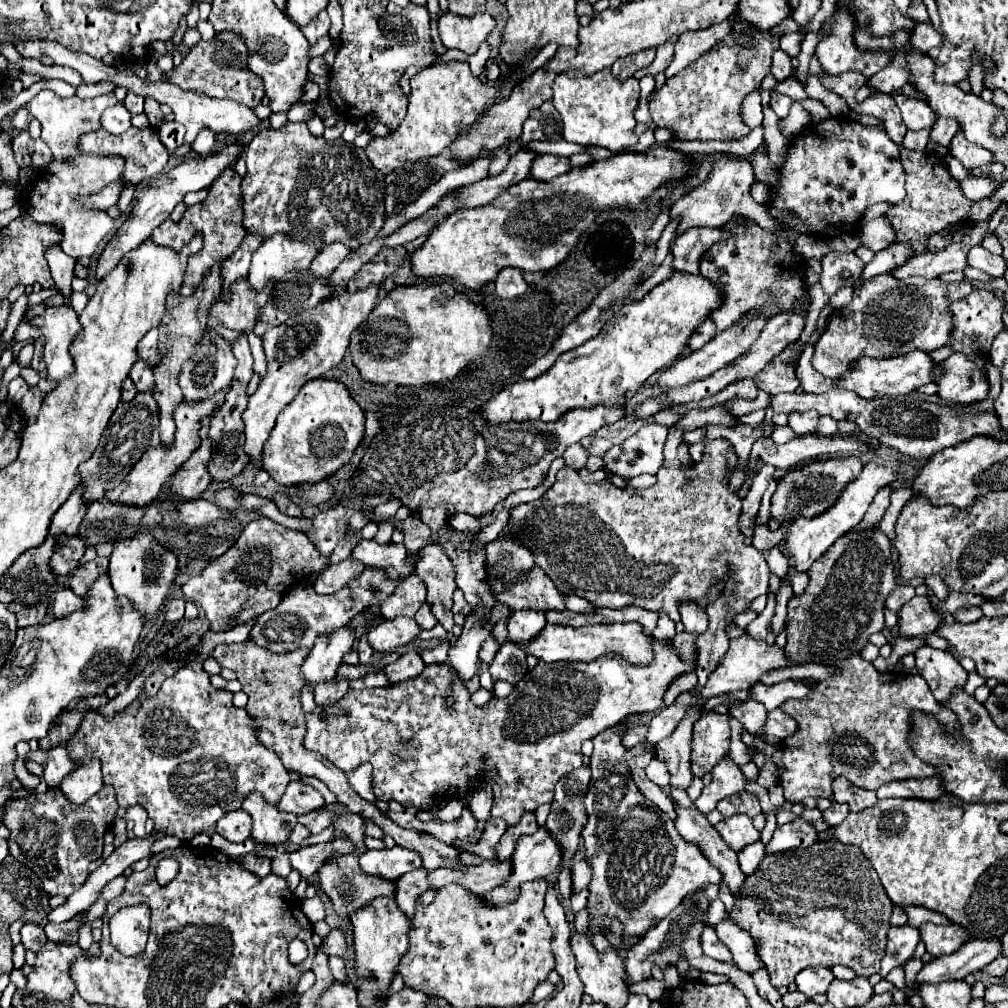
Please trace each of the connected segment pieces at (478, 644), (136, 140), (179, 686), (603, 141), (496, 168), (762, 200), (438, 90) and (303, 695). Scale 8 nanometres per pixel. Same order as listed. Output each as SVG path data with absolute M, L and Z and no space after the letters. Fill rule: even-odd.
M497 601L497 607L493 607L493 611L489 611L489 621L485 619L485 615L469 615L465 619L463 625L463 633L461 637L455 641L455 645L449 651L447 663L457 669L457 677L463 675L463 681L471 679L473 675L477 675L477 653L483 647L483 643L487 641L487 637L493 631L493 625L499 619L509 617L511 609L507 609L501 601Z
M131 127L129 131L121 133L121 135L111 135L107 133L105 129L99 129L95 133L87 133L81 137L81 149L83 151L89 151L89 153L101 153L101 155L107 155L107 153L117 153L117 155L123 155L127 159L127 167L125 167L125 173L123 173L123 179L125 183L143 183L145 179L151 179L155 177L157 173L163 171L163 167L167 165L169 161L169 151L167 147L159 141L157 137L157 129L155 127L145 127L145 129L139 129L139 127Z
M199 661L179 667L173 677L163 681L157 695L143 695L143 703L135 715L117 713L107 721L97 711L89 711L75 737L67 743L67 751L73 761L99 759L103 763L103 781L105 785L115 787L119 805L143 805L159 833L175 835L181 841L205 833L227 811L239 809L253 791L259 791L271 805L279 803L287 783L291 781L281 759L257 741L257 721L249 717L245 709L233 705L231 691L215 689L211 685L209 675L203 671Z
M611 69L597 71L593 75L575 75L575 71L567 71L555 77L553 81L553 105L563 117L563 139L569 143L577 145L599 145L605 147L613 153L625 149L625 147L635 147L637 145L637 135L633 133L635 127L635 117L633 111L639 103L639 81L635 77L629 77L625 81L617 79Z
M499 147L495 153L495 159L489 167L489 175L499 175L507 167L507 161L509 161L509 155L505 153L505 147Z
M754 181L751 186L751 196L759 204L767 204L770 199L770 188L760 181Z
M439 61L431 67L425 67L415 77L411 77L409 111L401 125L389 137L373 139L365 151L371 163L383 173L391 173L407 161L417 163L419 159L441 155L443 149L457 137L457 133L469 127L485 109L485 105L497 97L497 93L497 89L481 83L471 73L467 61Z
M310 685L303 686L300 693L300 700L302 708L306 714L313 712L316 708L314 702L314 691Z

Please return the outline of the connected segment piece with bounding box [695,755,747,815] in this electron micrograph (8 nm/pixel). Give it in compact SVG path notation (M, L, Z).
M725 755L725 759L721 759L717 767L713 767L711 775L713 775L713 783L705 787L701 797L695 801L695 807L705 815L715 809L715 803L719 799L723 799L725 795L743 791L747 783L745 775L741 773L741 767L731 759L731 755Z

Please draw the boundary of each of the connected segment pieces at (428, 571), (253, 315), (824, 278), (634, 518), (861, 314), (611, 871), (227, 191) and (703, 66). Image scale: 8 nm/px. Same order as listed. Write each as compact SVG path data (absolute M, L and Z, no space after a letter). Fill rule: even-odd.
M439 543L425 545L420 550L415 573L426 585L426 602L430 604L437 621L447 631L451 631L453 629L451 607L457 583L453 575L453 563L449 563L449 557L445 555L445 551L441 551Z
M247 281L235 283L231 287L229 301L217 299L215 305L209 309L209 323L207 329L215 335L221 335L227 343L237 343L239 335L245 329L253 329L257 323L257 311L269 301L273 285L267 285L263 291L253 291Z
M829 251L823 259L823 273L821 273L821 287L827 293L827 297L833 297L841 287L853 285L865 263L855 253L839 253Z
M669 431L663 449L665 463L657 473L657 483L643 491L631 487L619 489L609 479L603 479L599 483L585 483L575 469L563 467L557 471L553 487L541 499L523 503L511 513L509 527L517 537L525 539L525 545L529 549L533 549L537 565L553 579L561 593L575 593L599 607L621 609L625 605L639 605L649 611L667 613L675 623L679 623L681 603L705 599L709 595L709 589L715 583L723 581L723 593L719 599L705 607L709 627L697 637L697 675L701 685L707 679L709 669L715 669L717 661L729 649L727 625L731 619L737 613L747 611L755 597L769 591L769 567L765 563L765 557L753 545L745 545L745 535L741 533L743 499L739 497L739 491L731 489L731 483L725 479L729 471L727 451L733 449L731 441L719 437L706 442L703 452L710 453L704 453L702 460L693 469L681 469L679 465L677 445L681 441L681 431Z
M889 273L871 277L855 289L853 301L849 305L831 313L825 333L815 343L813 367L823 377L835 379L837 375L849 371L849 363L859 357L885 359L903 355L913 349L935 351L943 345L949 345L949 325L953 331L953 316L949 307L956 298L961 299L971 291L973 285L967 279L947 283L939 277L895 279ZM909 321L915 323L915 329L909 329Z
M615 725L593 737L595 749L589 761L593 777L585 795L587 823L581 837L585 841L585 861L593 869L593 877L587 887L587 911L591 919L617 919L625 927L623 941L629 943L631 939L643 937L653 923L665 919L691 891L699 889L705 883L721 883L721 873L703 857L697 845L685 843L685 839L677 835L675 823L667 817L667 813L663 813L655 805L649 805L637 785L633 785L629 767L625 767L623 763L623 755L625 751L629 751L621 741L623 735L623 725Z
M229 167L213 181L213 187L209 187L207 191L209 191L207 199L203 203L199 203L199 205L187 207L179 223L167 219L151 233L153 243L167 245L171 249L181 249L195 235L203 237L203 249L189 257L183 287L181 287L181 295L195 295L197 287L205 281L205 275L211 271L211 267L217 265L217 263L223 263L225 259L229 259L229 255L233 255L233 251L237 251L237 247L241 245L241 239L245 239L245 235L247 235L247 231L245 231L243 223L241 223L243 221L241 175L235 169Z
M731 15L733 21L733 33L723 39L719 45L715 45L711 51L701 55L697 61L693 61L687 69L681 73L669 77L661 89L653 91L653 99L649 101L651 119L657 127L667 127L675 131L675 139L679 141L716 140L730 141L745 137L751 129L743 123L741 117L741 105L743 99L761 87L761 81L771 71L771 55L775 49L779 49L779 35L771 35L767 31L757 31L747 23L741 23L737 15Z

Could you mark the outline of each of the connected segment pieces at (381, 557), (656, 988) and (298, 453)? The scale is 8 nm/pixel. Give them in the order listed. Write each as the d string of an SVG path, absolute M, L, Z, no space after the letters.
M363 539L351 553L353 559L361 561L367 567L395 567L401 577L409 575L409 567L405 565L407 561L407 549L403 543L389 543L381 545L373 539Z
M654 978L647 979L641 983L630 983L630 994L645 994L651 1001L660 1000L666 990L664 981Z
M313 379L277 417L263 447L263 469L283 485L317 483L339 471L365 435L365 413L339 381Z

